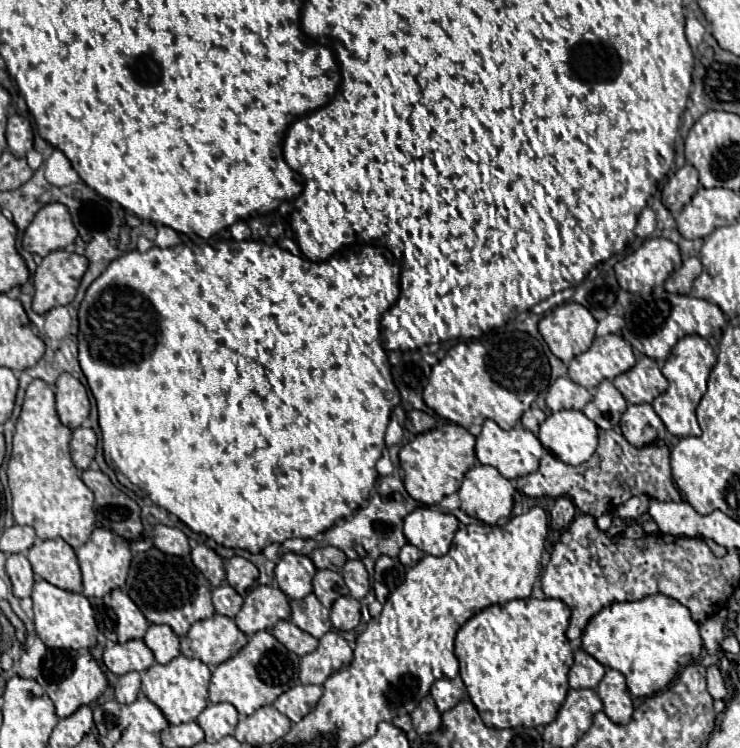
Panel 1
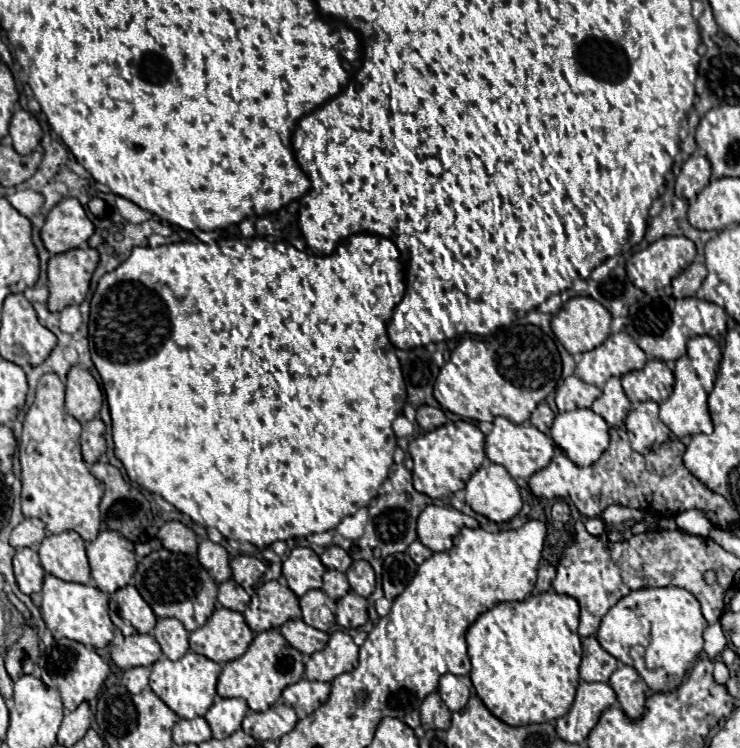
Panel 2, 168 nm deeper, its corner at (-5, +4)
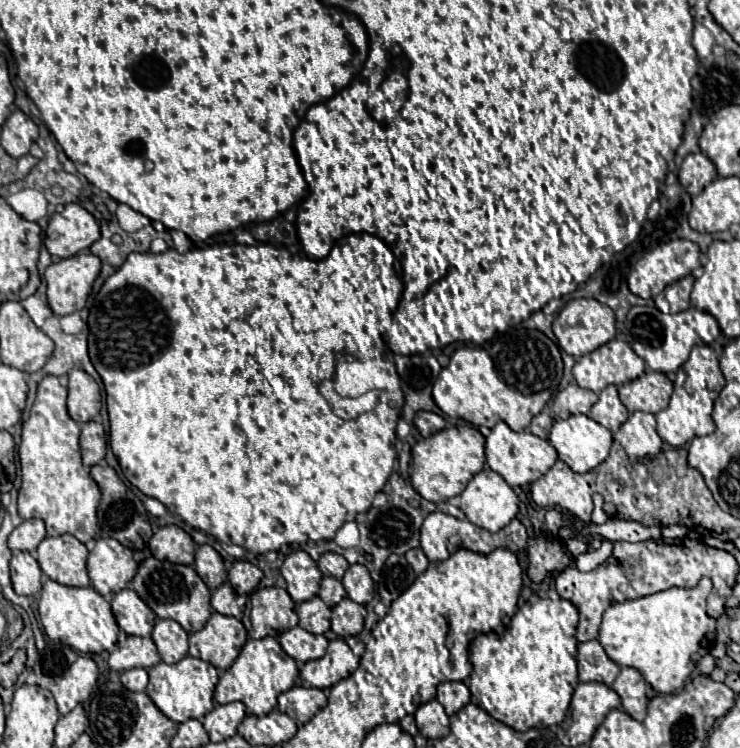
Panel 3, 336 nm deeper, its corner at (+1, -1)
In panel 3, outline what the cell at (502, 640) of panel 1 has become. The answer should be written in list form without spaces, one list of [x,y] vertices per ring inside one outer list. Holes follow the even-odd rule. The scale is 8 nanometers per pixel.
[[[538,600],[528,601],[517,610],[511,618],[510,624],[504,632],[488,632],[478,634],[470,642],[470,694],[476,704],[486,710],[492,718],[504,722],[506,726],[526,732],[530,728],[548,728],[560,724],[566,716],[570,706],[570,698],[574,688],[578,686],[578,672],[576,672],[576,624],[578,624],[578,610],[568,600]]]

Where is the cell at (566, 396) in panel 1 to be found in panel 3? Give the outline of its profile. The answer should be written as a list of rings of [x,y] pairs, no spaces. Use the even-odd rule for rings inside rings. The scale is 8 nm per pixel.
[[[570,384],[564,390],[560,390],[554,398],[554,412],[568,412],[572,414],[588,414],[592,404],[598,400],[598,396],[592,390],[584,390],[578,384]]]

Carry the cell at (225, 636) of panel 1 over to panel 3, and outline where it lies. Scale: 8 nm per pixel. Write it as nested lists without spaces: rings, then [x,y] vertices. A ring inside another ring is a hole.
[[[212,612],[206,626],[190,634],[190,656],[226,670],[234,664],[246,640],[246,628],[238,618]]]

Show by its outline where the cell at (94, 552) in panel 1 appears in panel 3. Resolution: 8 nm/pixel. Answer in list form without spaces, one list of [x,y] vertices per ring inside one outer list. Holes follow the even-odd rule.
[[[98,538],[96,548],[88,554],[88,576],[94,590],[102,596],[124,590],[138,570],[132,550],[114,538]]]

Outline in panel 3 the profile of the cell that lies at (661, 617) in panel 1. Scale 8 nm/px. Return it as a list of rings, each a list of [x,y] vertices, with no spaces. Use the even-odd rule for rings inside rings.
[[[702,578],[692,590],[686,588],[670,588],[662,590],[650,596],[614,602],[602,616],[600,634],[598,640],[606,654],[618,664],[618,666],[630,666],[636,668],[644,680],[660,694],[676,692],[684,686],[684,680],[690,676],[690,672],[696,668],[698,660],[710,652],[710,626],[712,626],[712,646],[714,646],[714,626],[716,620],[706,614],[706,600],[712,590],[710,578]]]

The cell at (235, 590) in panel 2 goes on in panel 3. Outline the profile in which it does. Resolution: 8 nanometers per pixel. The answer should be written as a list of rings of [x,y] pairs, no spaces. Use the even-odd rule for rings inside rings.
[[[226,582],[220,588],[214,590],[212,594],[212,608],[220,614],[226,616],[234,616],[234,618],[242,618],[244,612],[244,596],[236,594],[236,590]]]

